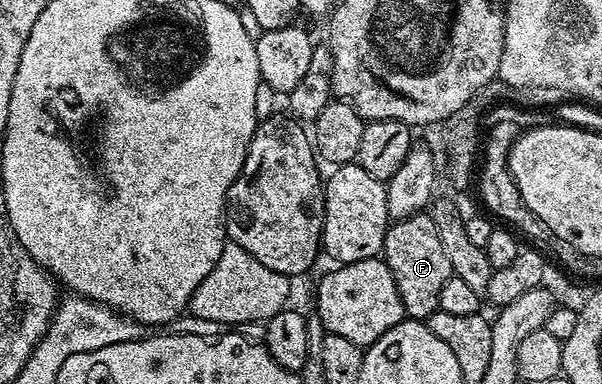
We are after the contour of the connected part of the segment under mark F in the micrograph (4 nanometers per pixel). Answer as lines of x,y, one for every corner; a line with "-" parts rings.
420,213
394,220
385,233
381,258
387,264
389,273
393,273
406,318
426,321
439,310
441,289
452,273
449,256
441,245
441,237
437,237
437,225
430,214

